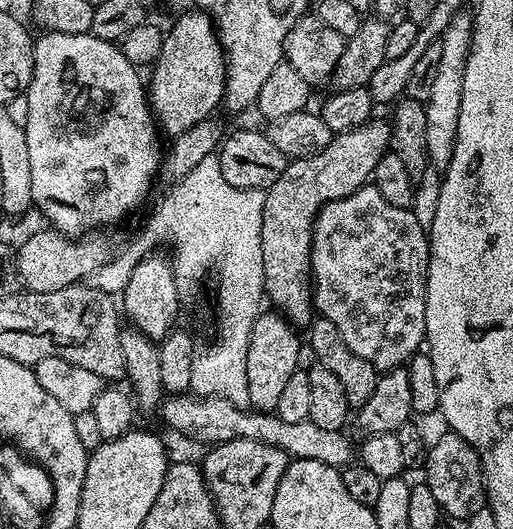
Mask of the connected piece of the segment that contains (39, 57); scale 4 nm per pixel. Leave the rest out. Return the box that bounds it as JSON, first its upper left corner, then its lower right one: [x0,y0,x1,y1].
[23,32,162,238]

